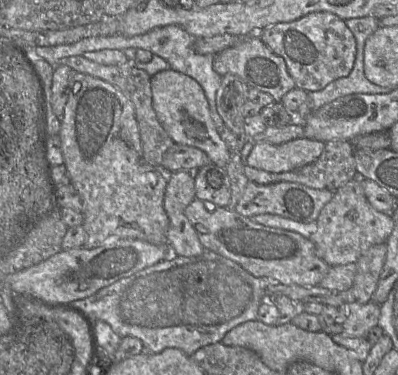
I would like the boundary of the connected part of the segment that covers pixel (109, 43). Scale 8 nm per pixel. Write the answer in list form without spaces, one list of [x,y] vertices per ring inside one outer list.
[[[169,25],[161,28],[153,29],[145,34],[125,37],[123,35],[114,35],[109,37],[89,37],[82,39],[74,44],[59,45],[52,47],[36,47],[31,50],[35,58],[42,58],[54,69],[62,63],[62,59],[72,56],[82,56],[86,52],[95,52],[105,49],[124,51],[127,48],[135,48],[150,51],[167,61],[170,69],[185,74],[197,81],[203,88],[205,96],[209,104],[209,111],[215,128],[219,131],[225,125],[217,112],[216,93],[220,86],[221,78],[213,68],[215,56],[212,54],[201,55],[194,51],[193,44],[195,38],[178,25]]]

